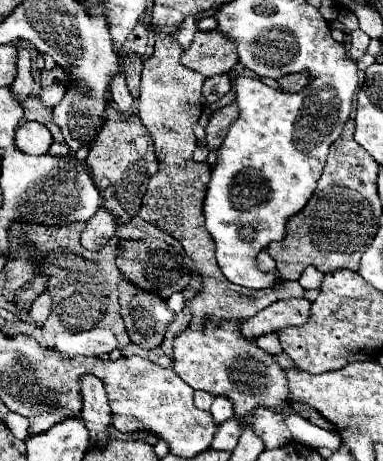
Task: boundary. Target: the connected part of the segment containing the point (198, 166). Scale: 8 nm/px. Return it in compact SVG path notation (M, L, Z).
M157 31L155 51L143 63L137 117L141 119L141 123L145 125L145 129L149 131L153 139L159 171L149 179L139 215L141 219L149 221L157 229L175 237L185 247L187 255L193 259L195 267L199 269L199 275L203 279L203 291L189 303L189 309L193 313L191 327L199 329L203 327L205 319L245 321L279 299L303 297L305 289L297 281L283 281L269 289L251 291L231 283L219 271L219 265L215 259L215 243L207 235L207 229L203 227L203 211L201 211L203 195L207 191L207 179L211 179L211 167L207 163L193 161L193 151L197 147L197 137L193 133L193 127L197 125L199 115L203 111L201 87L205 77L185 69L179 61L181 53L183 53L183 47L179 45L177 39L173 39L173 35Z

